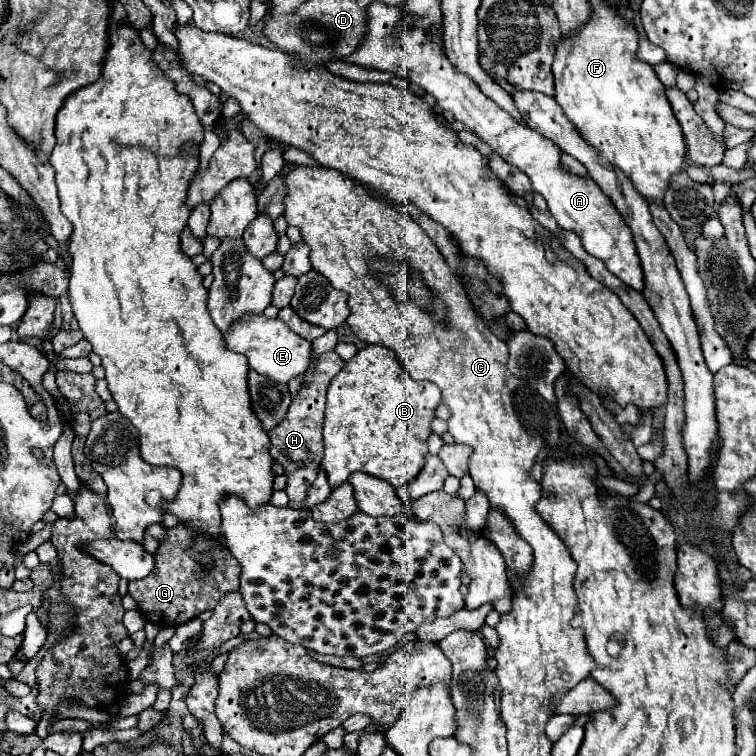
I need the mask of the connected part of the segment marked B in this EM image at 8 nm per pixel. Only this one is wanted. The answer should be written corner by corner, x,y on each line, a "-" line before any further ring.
366,345
344,369
332,379
326,393
326,413
324,413
324,459
328,481
332,487
346,483
348,475
354,471
364,471
378,479
388,481
394,487
406,487
424,467
424,457
428,453
426,439
432,433
430,421
440,405
440,389
432,381
414,381
406,369
396,359
392,349
384,345

